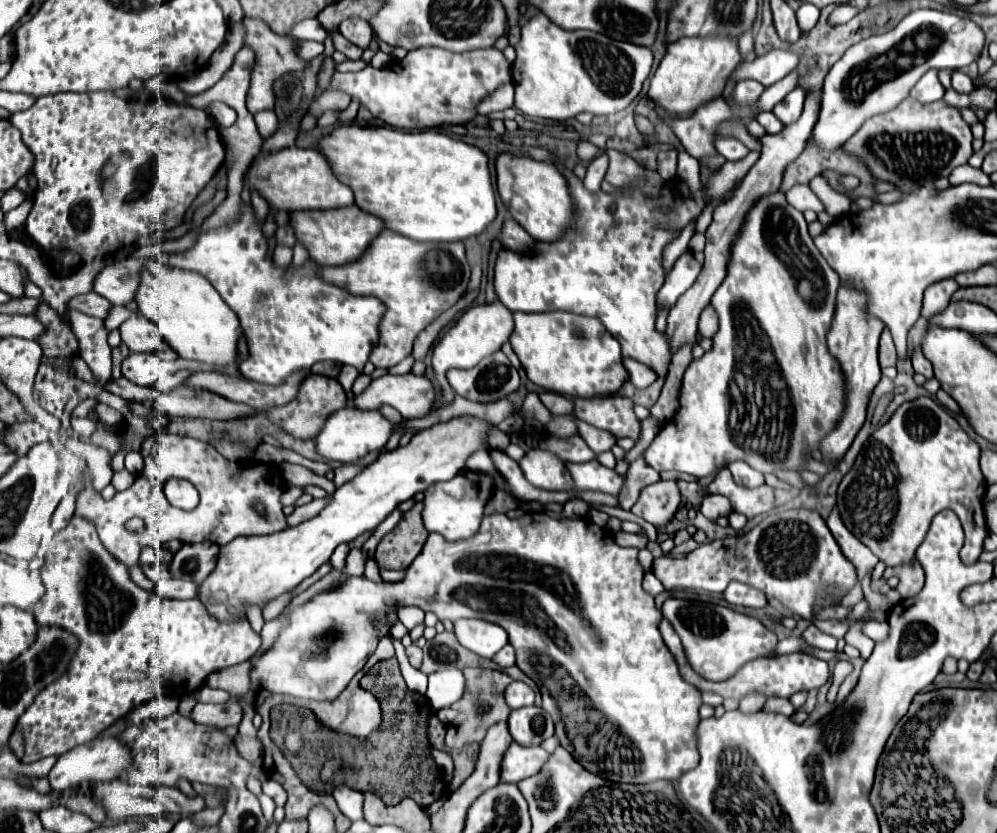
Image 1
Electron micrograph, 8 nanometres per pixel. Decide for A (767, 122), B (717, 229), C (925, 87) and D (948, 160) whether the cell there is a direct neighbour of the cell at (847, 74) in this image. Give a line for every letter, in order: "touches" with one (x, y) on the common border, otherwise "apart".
A: apart
B: touches (817, 117)
C: touches (921, 77)
D: touches (871, 117)

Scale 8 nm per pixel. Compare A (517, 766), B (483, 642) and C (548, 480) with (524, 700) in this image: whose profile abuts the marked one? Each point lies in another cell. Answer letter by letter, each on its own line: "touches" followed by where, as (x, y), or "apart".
A: apart
B: apart
C: apart

